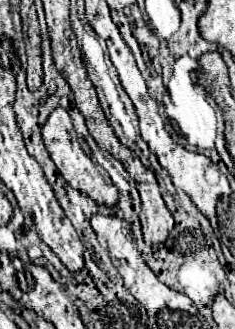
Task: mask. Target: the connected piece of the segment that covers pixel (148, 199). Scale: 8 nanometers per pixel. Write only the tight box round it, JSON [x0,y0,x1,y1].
[133,157,174,249]

